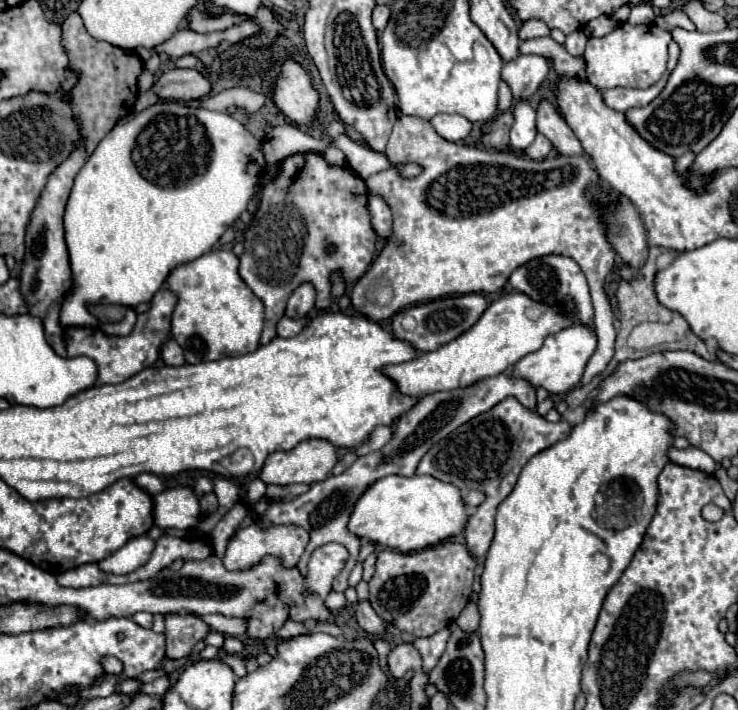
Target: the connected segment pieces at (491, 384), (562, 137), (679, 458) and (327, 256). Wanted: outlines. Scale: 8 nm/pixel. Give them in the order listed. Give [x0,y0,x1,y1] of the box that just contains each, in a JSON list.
[[256,372,536,592],[536,100,586,158],[668,446,716,474],[240,150,376,344]]

